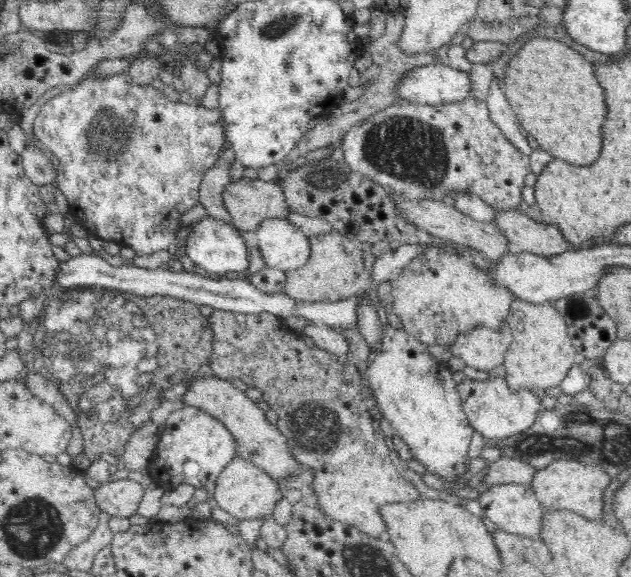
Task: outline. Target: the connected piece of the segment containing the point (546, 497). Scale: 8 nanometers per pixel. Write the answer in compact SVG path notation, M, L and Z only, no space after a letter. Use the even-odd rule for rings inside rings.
M559 459L547 464L543 470L536 470L530 486L545 510L571 510L586 519L600 521L603 517L603 492L609 482L611 477L601 465Z

